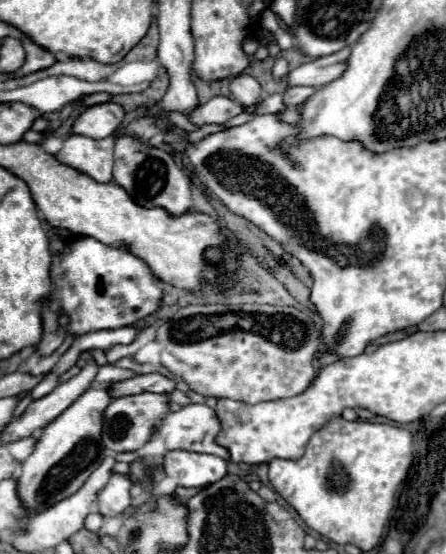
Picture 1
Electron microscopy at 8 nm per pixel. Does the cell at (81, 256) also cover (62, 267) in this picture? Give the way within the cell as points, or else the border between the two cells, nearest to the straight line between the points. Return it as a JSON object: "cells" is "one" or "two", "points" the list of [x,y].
{"cells":"one","points":[[71,263]]}

